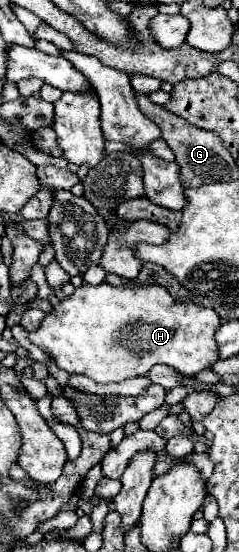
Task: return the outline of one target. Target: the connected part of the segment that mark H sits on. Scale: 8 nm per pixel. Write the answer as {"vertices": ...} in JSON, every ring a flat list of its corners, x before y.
{"vertices":[[83,281,71,297,53,305,51,313,45,313,41,325,29,333,29,341,47,353,55,365,67,373,77,373,93,379,95,383,115,383,149,373,157,363,169,365,183,375,197,375,201,369,211,367,217,361,217,345,213,341,221,319,213,309,205,309,193,303,181,303,165,291,161,285,139,285,135,281,127,285,89,285]]}

